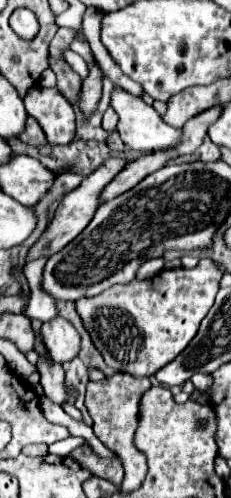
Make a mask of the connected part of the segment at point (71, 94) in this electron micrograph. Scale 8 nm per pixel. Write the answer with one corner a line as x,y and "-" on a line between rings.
48,57
48,65
58,77
58,85
56,85
58,91
72,103
72,99
76,99
80,91
80,75
66,61
58,57

